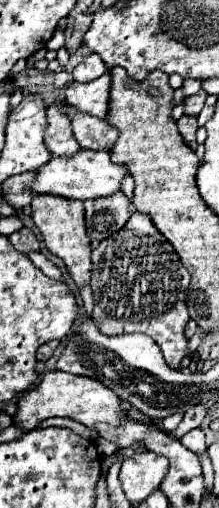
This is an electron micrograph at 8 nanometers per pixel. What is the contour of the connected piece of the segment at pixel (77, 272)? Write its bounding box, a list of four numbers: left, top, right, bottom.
[30,195,92,289]

